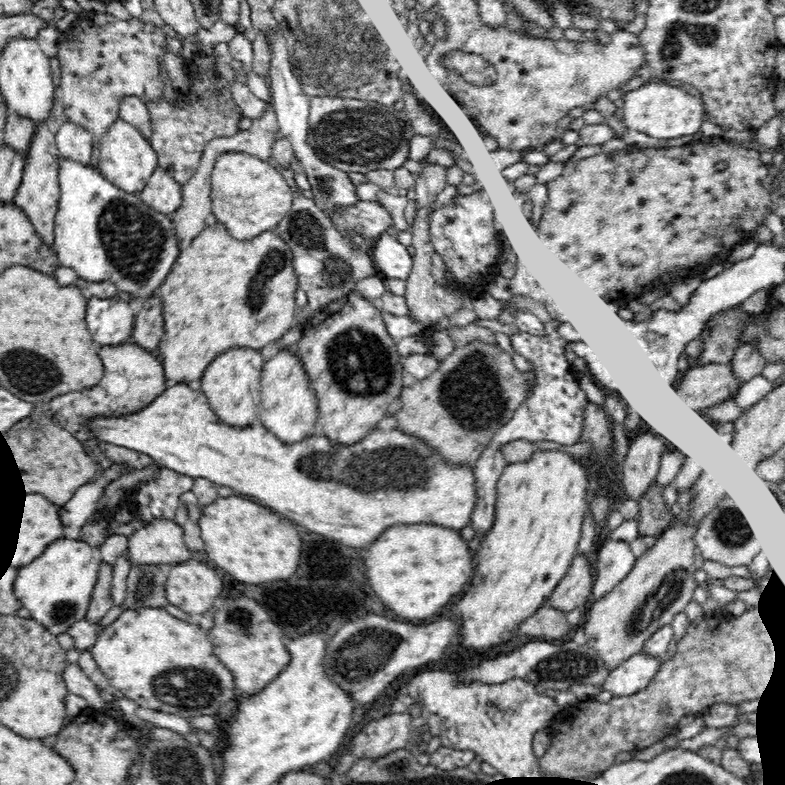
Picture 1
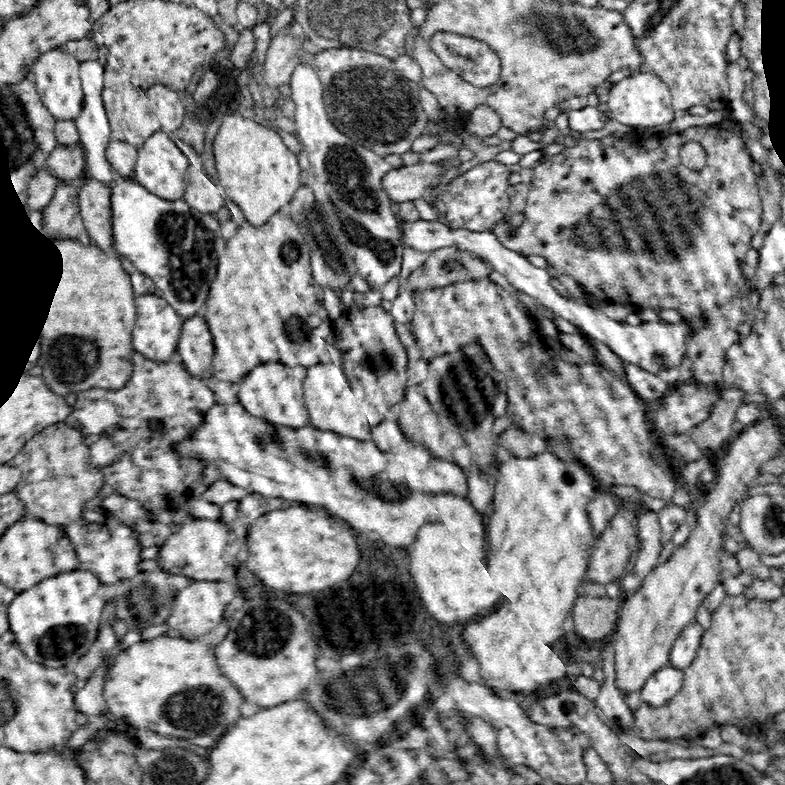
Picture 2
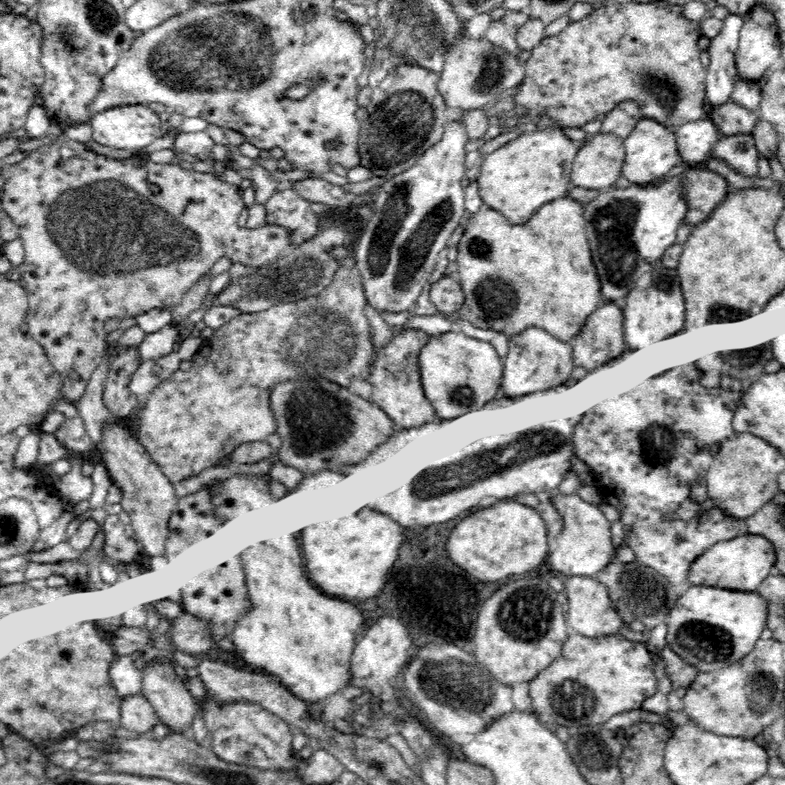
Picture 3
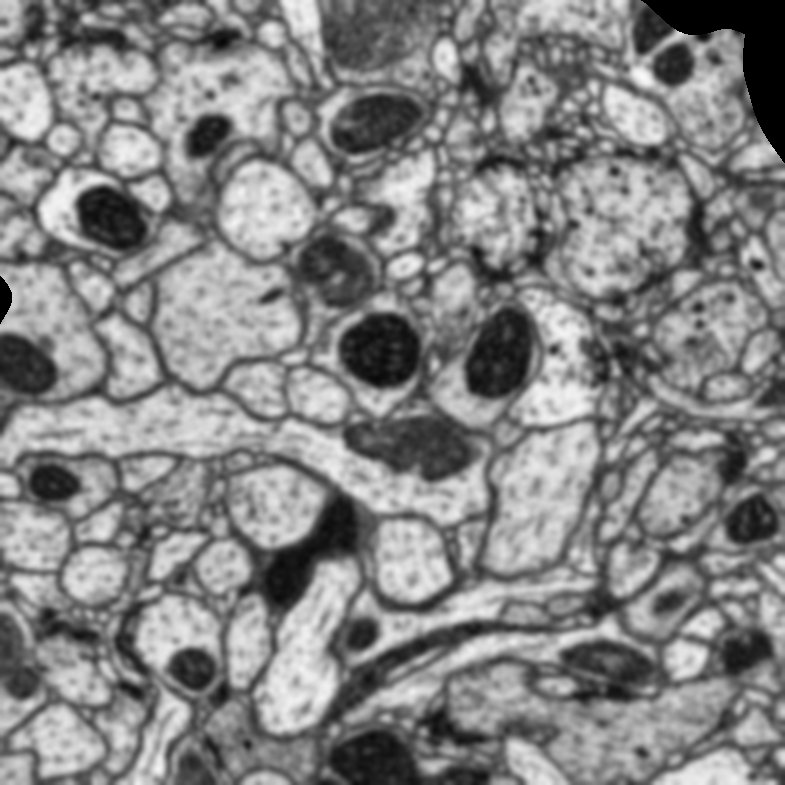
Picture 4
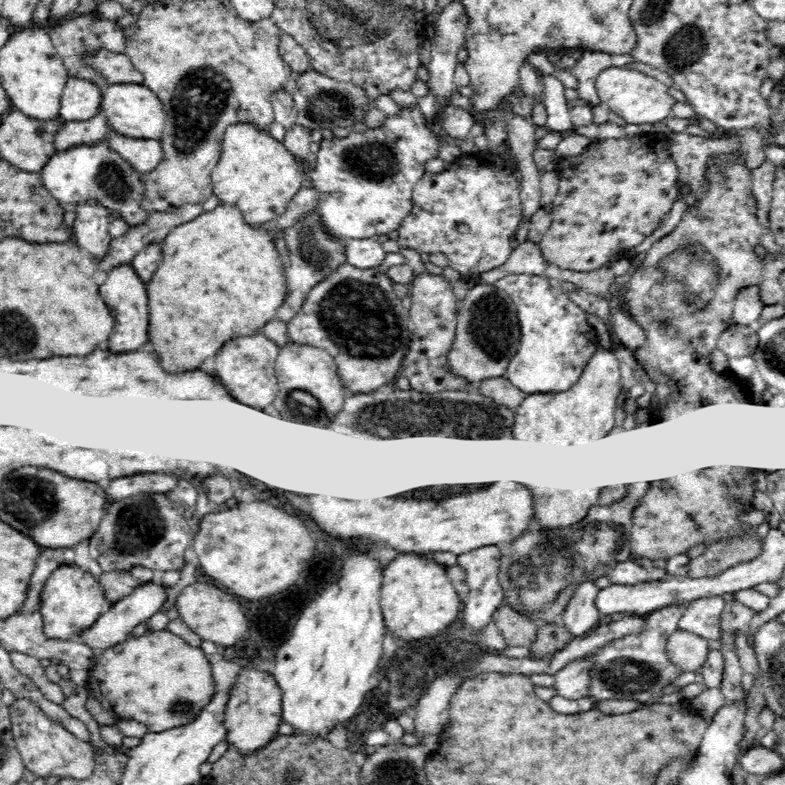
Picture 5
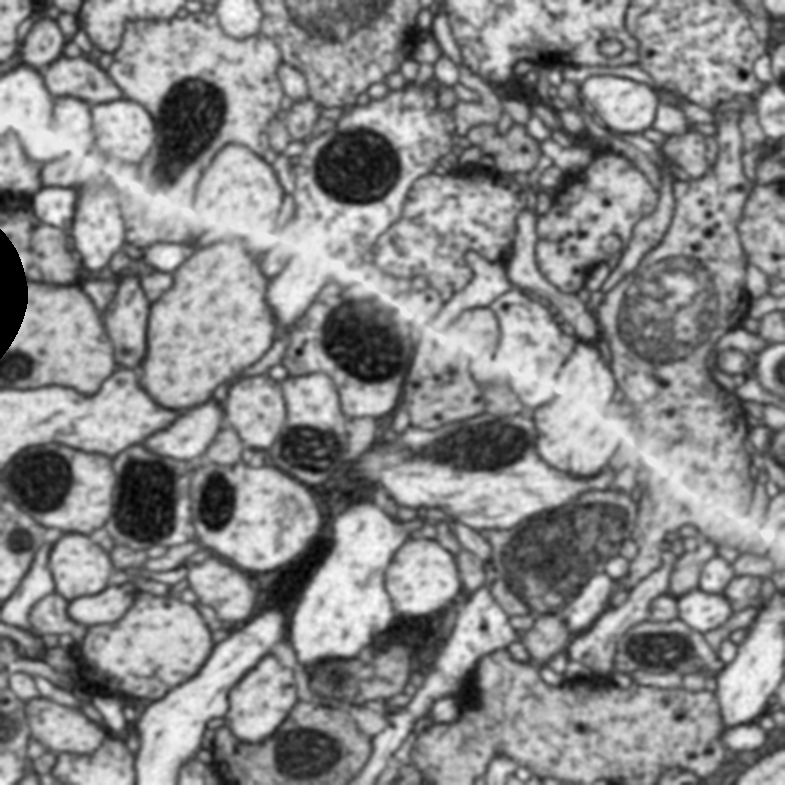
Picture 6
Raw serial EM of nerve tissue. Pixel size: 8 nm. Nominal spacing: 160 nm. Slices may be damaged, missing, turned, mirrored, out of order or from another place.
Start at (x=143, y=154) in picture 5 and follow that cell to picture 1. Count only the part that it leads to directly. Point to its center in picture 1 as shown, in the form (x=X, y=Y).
(x=161, y=192)

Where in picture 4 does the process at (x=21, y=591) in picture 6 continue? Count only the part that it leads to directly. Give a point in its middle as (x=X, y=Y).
(x=100, y=529)

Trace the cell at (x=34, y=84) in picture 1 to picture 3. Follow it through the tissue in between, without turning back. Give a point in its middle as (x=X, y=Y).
(x=758, y=46)

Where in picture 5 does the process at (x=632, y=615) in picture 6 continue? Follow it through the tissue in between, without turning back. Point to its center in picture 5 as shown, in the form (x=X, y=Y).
(x=573, y=681)

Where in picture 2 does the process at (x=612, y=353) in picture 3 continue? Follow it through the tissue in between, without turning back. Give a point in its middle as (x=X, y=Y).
(x=196, y=345)

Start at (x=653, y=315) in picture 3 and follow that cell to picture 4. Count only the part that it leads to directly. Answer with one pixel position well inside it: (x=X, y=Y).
(x=91, y=284)

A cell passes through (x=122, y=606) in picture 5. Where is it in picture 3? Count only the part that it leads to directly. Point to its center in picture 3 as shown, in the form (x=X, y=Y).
(x=584, y=546)

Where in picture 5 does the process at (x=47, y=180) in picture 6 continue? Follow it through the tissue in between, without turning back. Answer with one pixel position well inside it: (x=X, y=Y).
(x=95, y=130)

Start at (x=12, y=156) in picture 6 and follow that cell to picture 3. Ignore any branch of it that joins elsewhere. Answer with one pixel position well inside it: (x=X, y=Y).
(x=703, y=189)

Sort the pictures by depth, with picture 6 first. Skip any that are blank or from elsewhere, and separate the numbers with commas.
6, 5, 4, 1, 2, 3

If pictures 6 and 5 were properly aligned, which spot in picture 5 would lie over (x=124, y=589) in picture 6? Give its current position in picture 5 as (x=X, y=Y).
(x=114, y=611)

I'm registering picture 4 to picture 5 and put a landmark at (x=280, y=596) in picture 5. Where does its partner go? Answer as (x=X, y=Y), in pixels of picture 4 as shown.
(x=288, y=546)

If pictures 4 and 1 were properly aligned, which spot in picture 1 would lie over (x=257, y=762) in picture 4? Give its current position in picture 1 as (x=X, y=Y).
(x=277, y=770)

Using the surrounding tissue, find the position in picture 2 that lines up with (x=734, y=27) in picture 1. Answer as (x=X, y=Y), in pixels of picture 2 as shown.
(x=698, y=2)

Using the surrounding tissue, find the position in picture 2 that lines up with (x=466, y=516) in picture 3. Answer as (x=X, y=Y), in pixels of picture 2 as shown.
(x=348, y=527)

